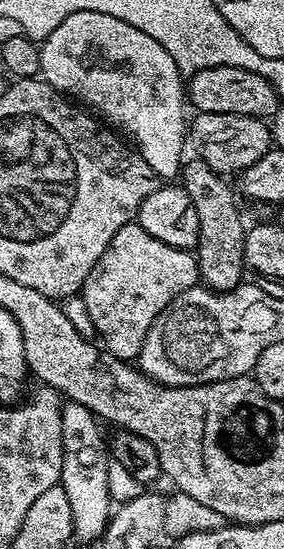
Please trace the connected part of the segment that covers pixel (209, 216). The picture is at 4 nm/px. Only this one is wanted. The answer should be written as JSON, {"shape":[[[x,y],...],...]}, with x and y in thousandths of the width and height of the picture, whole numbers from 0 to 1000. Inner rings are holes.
{"shape":[[[665,288],[637,302],[634,339],[669,357],[687,390],[697,392],[683,466],[690,485],[701,486],[704,512],[761,532],[827,526],[856,514],[852,497],[866,494],[859,461],[870,415],[831,370],[838,362],[827,346],[792,330],[778,317],[704,288]]]}

